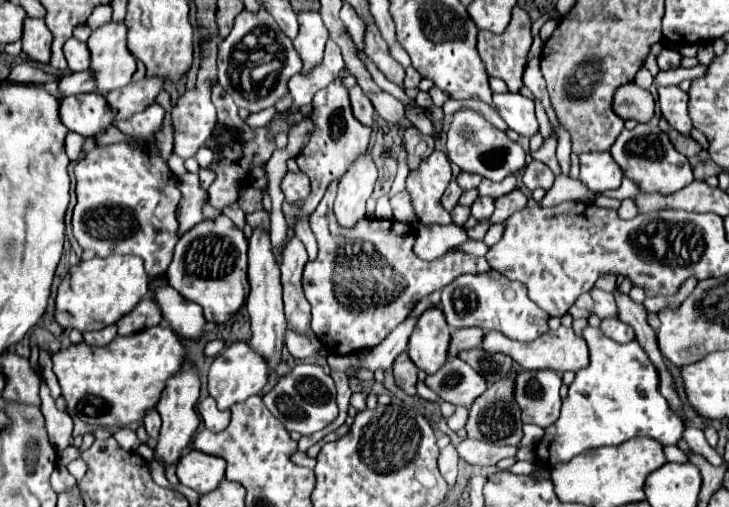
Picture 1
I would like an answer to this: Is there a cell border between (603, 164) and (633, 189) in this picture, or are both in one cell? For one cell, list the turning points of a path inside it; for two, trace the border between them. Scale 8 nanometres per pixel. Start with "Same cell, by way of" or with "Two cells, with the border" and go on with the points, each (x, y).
Two cells, with the border (602, 194), (607, 190), (616, 190), (617, 188), (619, 188), (621, 186), (623, 176)

